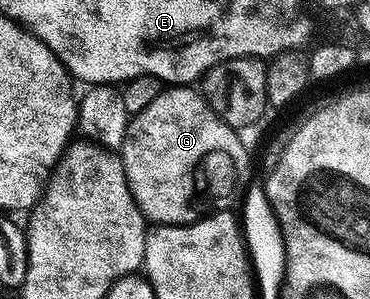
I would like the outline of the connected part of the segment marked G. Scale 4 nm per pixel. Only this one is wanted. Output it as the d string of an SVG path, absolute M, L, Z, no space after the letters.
M192 87L164 88L154 103L129 120L124 143L118 150L136 206L156 225L188 225L209 213L231 210L250 181L248 149L240 138L243 136L208 106L203 92L194 90Z

